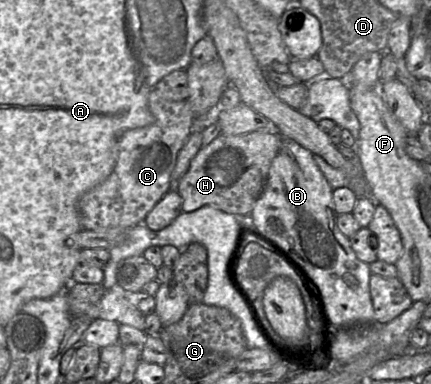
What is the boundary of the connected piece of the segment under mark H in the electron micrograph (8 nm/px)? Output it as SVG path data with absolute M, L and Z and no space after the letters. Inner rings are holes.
M276 130L254 131L244 135L220 134L208 146L201 148L177 185L176 190L182 197L182 211L192 212L203 206L212 206L238 217L249 217L264 189L271 162L279 153L281 143L282 136Z

